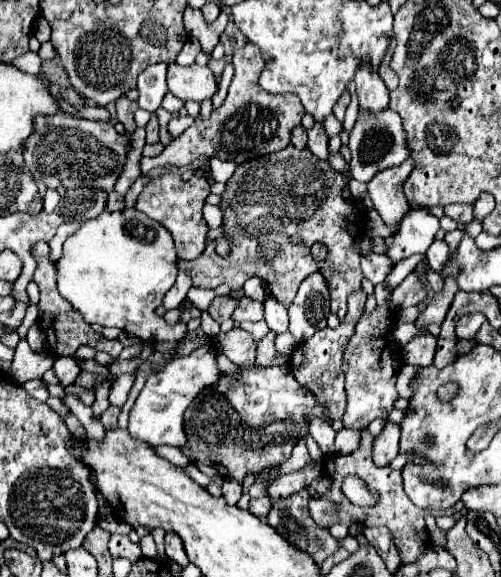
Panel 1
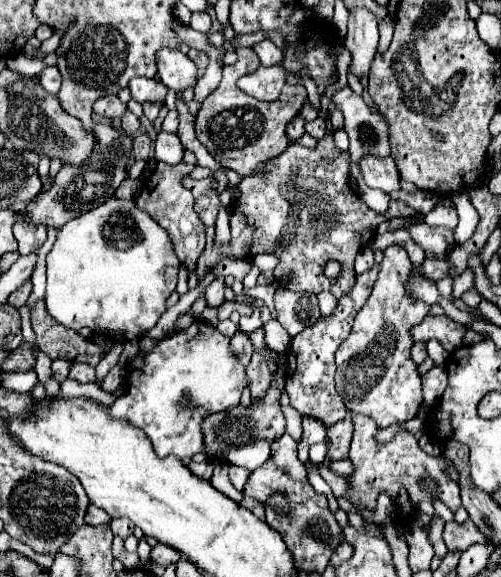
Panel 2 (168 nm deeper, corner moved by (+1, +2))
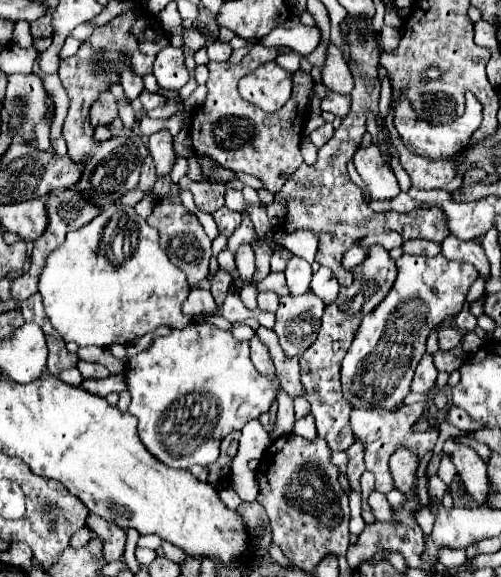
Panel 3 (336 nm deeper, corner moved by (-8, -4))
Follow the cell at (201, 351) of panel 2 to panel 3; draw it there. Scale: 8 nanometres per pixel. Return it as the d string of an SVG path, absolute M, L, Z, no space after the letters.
M188 324L182 330L172 330L170 336L156 338L148 350L128 360L126 384L132 396L128 412L138 418L140 440L160 462L182 470L190 470L194 464L214 464L220 456L220 440L270 408L280 384L278 380L268 382L262 378L262 374L252 366L248 350L248 342L234 340L228 330L210 324Z

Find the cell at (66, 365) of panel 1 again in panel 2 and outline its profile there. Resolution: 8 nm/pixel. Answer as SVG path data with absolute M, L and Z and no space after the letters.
M73 364L71 372L69 372L69 378L71 380L77 380L77 382L97 382L97 376L95 376L95 368L91 368L89 364Z

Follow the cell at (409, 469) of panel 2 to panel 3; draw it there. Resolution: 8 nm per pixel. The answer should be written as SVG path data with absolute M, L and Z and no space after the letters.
M424 402L406 404L406 406L402 406L400 412L358 410L358 408L352 410L352 414L350 414L350 426L354 430L354 438L364 444L364 462L366 462L366 468L376 476L376 486L374 488L378 492L388 494L390 490L394 490L394 478L392 478L388 460L390 460L390 456L398 448L406 448L406 450L414 452L422 460L436 446L436 440L438 440L438 432L436 430L434 430L434 434L414 434L410 430L412 424L414 424L414 420L422 414L422 410L424 410Z

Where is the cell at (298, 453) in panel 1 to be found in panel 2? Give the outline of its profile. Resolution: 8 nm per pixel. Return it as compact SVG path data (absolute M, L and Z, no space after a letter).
M283 406L283 410L285 410L285 422L287 422L287 434L289 436L293 436L293 438L301 438L301 420L303 420L303 416L295 410L295 408L291 408L291 406Z

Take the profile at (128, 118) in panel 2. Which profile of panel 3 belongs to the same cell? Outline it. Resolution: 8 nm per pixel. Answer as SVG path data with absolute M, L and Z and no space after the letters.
M118 102L118 118L124 122L124 128L132 128L134 124L136 124L136 118L134 118L134 110L132 110L132 106L130 104L126 104L126 102Z

